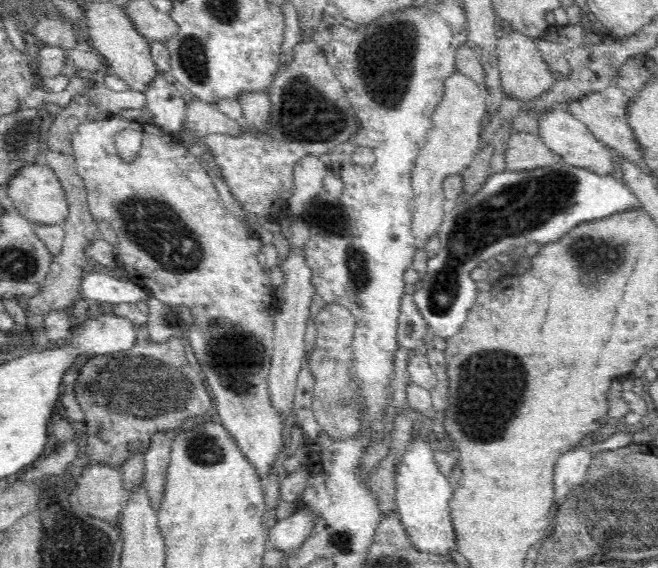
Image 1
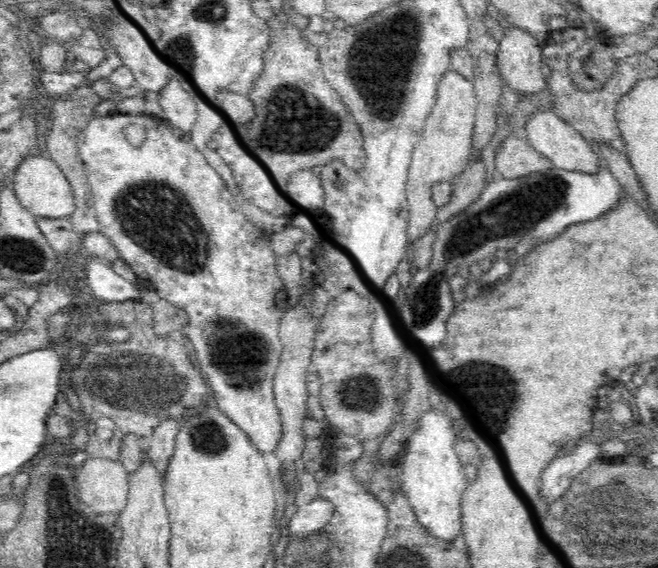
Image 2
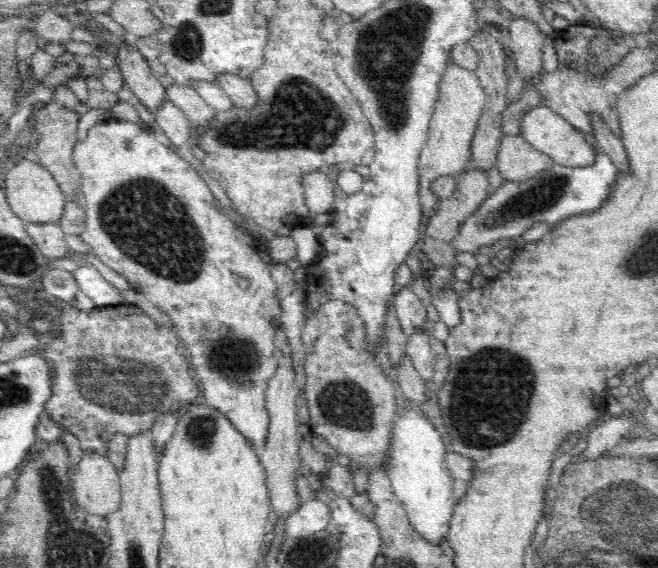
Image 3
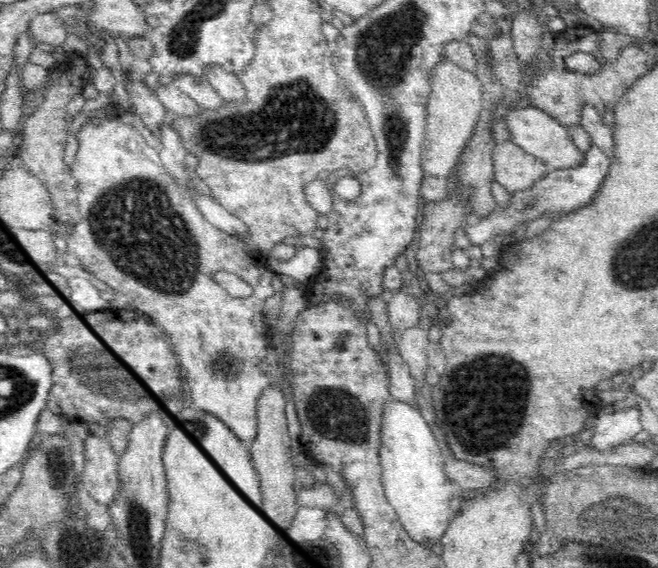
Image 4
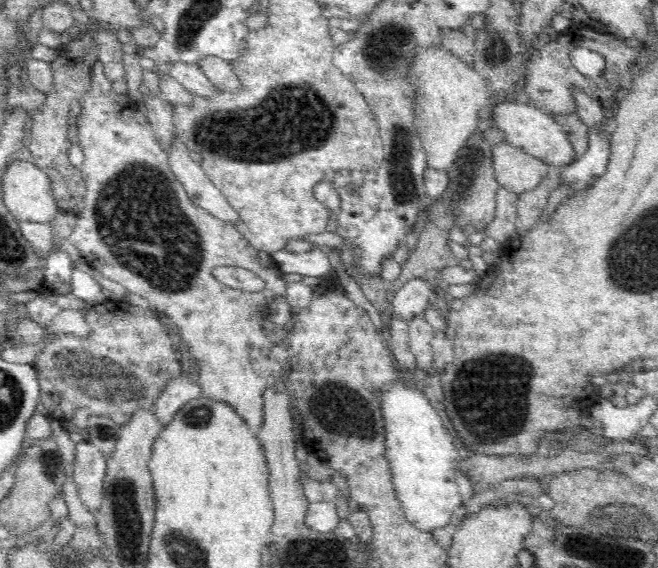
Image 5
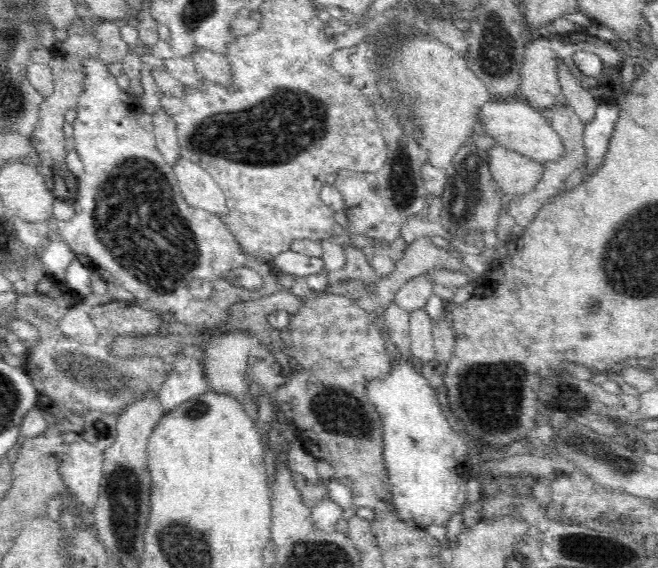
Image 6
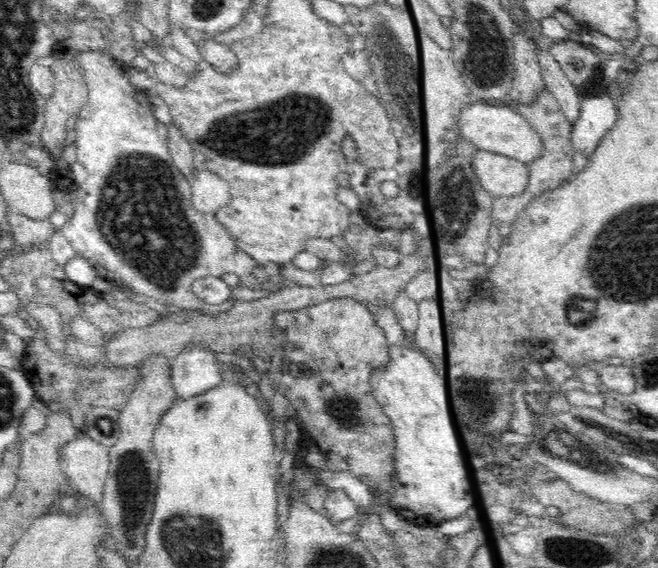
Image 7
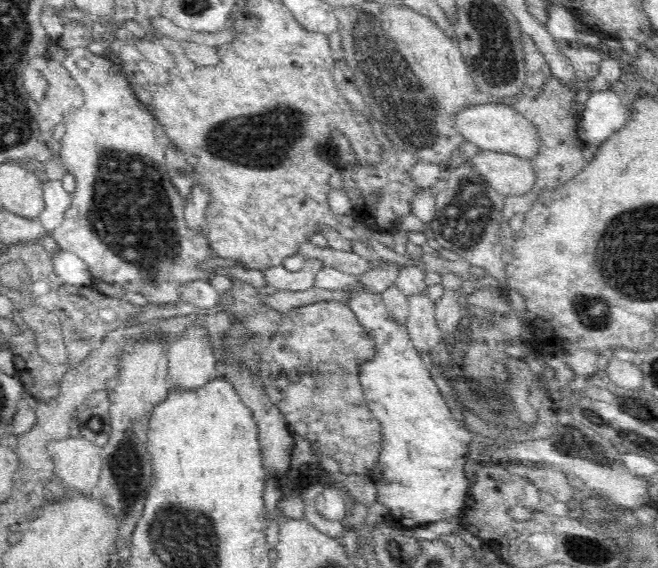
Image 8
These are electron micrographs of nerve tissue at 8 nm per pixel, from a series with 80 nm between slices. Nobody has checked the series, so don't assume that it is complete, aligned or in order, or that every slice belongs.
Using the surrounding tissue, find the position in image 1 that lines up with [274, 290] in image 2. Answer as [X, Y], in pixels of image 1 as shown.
[268, 295]

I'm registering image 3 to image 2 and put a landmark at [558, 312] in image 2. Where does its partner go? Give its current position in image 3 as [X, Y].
[568, 305]

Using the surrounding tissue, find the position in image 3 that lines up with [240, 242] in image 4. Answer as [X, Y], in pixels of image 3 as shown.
[246, 236]

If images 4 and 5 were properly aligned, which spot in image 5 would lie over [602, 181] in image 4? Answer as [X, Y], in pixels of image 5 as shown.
[604, 179]

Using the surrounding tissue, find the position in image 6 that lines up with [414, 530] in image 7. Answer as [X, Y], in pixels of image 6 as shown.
[398, 533]

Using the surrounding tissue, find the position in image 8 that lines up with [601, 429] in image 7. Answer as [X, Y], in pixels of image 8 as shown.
[615, 426]

